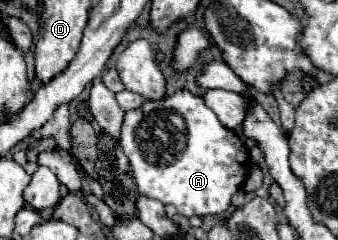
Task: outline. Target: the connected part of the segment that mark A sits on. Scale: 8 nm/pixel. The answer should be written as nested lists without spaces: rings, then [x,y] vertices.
[[[176,90],[162,100],[148,100],[140,108],[126,112],[120,144],[134,168],[138,192],[162,204],[176,206],[178,214],[186,218],[216,216],[226,212],[230,206],[230,198],[238,192],[238,188],[242,188],[250,170],[250,154],[244,142],[234,134],[234,130],[220,124],[220,120],[204,104],[204,98],[200,94],[192,94],[190,90]]]

